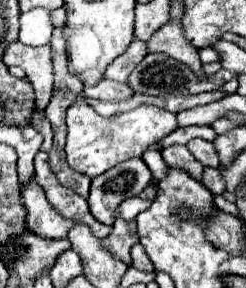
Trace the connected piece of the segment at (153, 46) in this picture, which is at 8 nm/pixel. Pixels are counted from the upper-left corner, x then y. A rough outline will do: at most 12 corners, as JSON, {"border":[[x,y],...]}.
{"border":[[181,21],[163,25],[149,41],[149,53],[165,53],[197,75],[199,49],[181,31]]}

